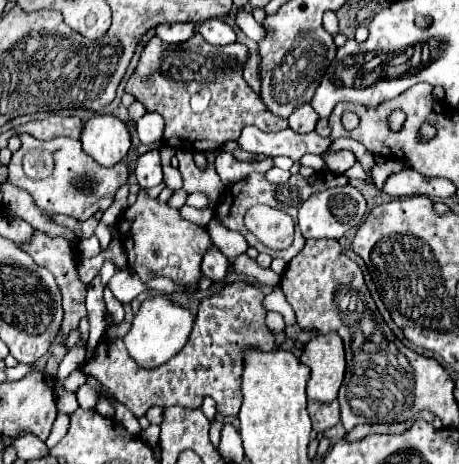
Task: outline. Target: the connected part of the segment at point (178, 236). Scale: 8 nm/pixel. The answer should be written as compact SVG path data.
M141 190L137 202L123 212L119 220L119 232L129 256L129 268L139 274L143 284L157 276L167 276L173 282L185 286L185 298L191 298L199 290L197 284L201 280L201 260L205 256L205 250L213 246L203 226L183 220L179 216L179 210L149 198L145 190Z

